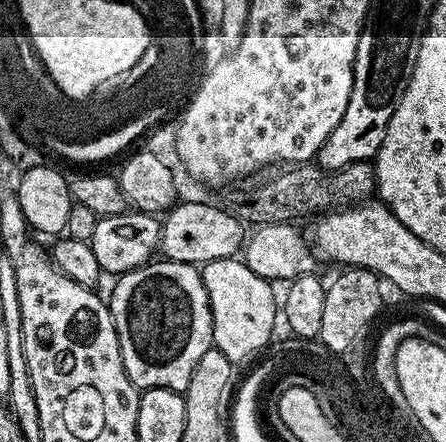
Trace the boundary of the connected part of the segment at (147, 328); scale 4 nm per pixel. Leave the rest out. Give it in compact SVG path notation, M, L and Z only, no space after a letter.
M163 258L161 260L162 263L158 262L151 261L144 264L143 267L137 267L135 271L129 271L126 275L117 276L115 283L118 284L115 285L114 292L108 295L108 306L110 315L114 319L114 328L118 334L118 340L120 341L120 353L124 361L124 369L126 370L127 377L133 381L134 386L139 389L163 387L164 389L172 389L179 393L185 393L192 381L192 373L196 369L196 365L200 365L200 357L204 357L204 353L211 351L214 342L214 322L212 321L212 313L210 312L210 298L202 280L202 272L195 264L177 263L167 258Z

